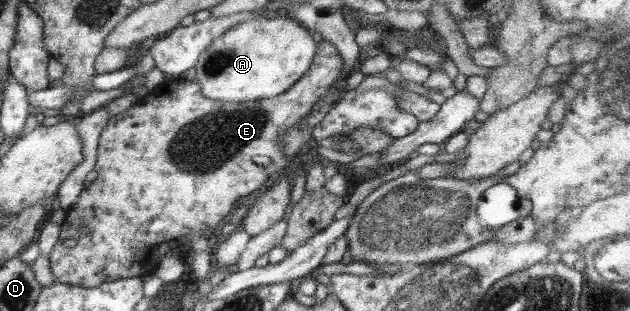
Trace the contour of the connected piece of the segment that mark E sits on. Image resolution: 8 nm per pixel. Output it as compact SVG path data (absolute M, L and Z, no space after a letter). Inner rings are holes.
M323 38L319 43L319 48L316 48L316 50L317 53L313 58L313 63L301 76L301 79L298 79L287 91L271 99L237 103L229 103L227 101L218 102L213 99L207 99L201 94L201 84L199 84L199 80L197 80L196 77L191 81L186 78L173 77L171 79L165 79L160 85L149 91L147 95L141 95L138 103L133 104L127 111L117 113L115 117L110 117L98 142L96 152L97 160L94 166L94 171L97 172L97 179L95 179L94 183L92 182L89 187L83 189L83 192L79 195L78 203L73 203L73 209L69 209L69 211L66 212L65 219L60 225L58 245L50 254L49 265L54 281L84 288L97 287L105 282L117 281L118 279L129 277L141 277L146 274L149 275L149 273L155 271L161 259L171 251L174 251L174 253L184 261L184 257L186 257L186 240L190 239L193 232L207 230L211 234L215 233L219 226L228 220L231 211L233 211L233 203L235 203L239 197L245 197L245 195L256 192L268 181L271 175L284 169L289 159L287 159L284 151L282 151L282 139L280 138L287 133L290 128L293 128L297 123L303 121L304 117L309 115L313 110L314 105L323 98L323 95L329 93L329 89L333 87L333 83L340 81L339 77L341 77L341 73L343 73L344 62L337 48L335 48L329 40ZM255 156L269 157L271 164L257 165L257 163L253 161L253 157ZM82 226L86 226L88 230L81 232L80 229ZM67 239L74 239L77 242L75 243L75 247L65 247L65 241L67 241Z

